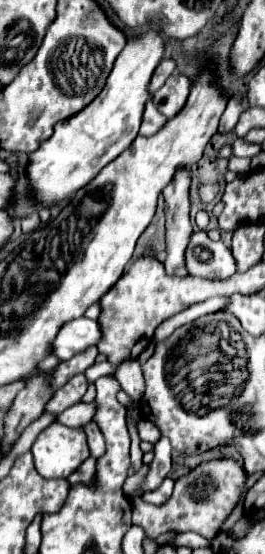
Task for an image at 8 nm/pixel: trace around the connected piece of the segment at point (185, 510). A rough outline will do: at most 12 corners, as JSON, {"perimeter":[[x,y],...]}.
{"perimeter":[[234,458],[178,478],[166,504],[136,498],[148,538],[168,530],[218,536],[246,490]]}

